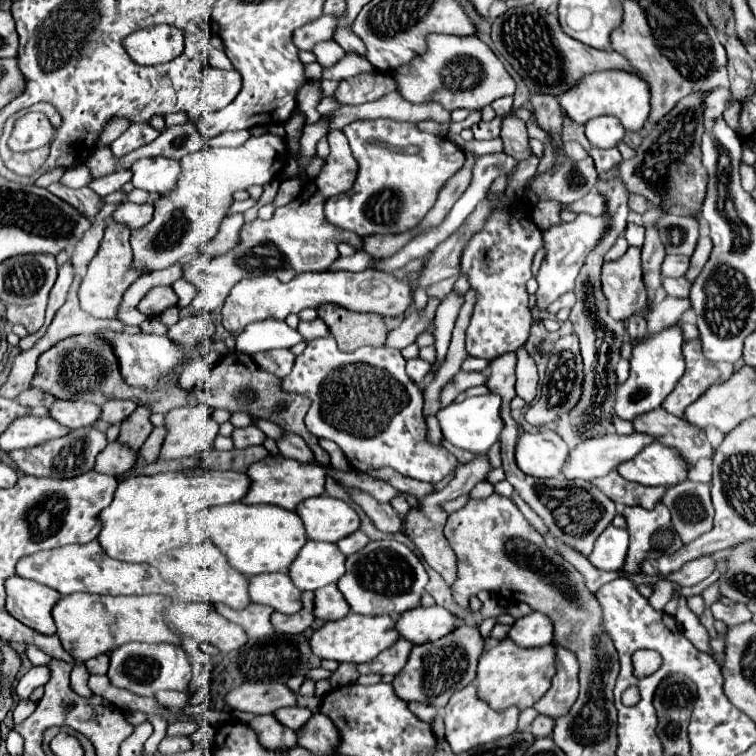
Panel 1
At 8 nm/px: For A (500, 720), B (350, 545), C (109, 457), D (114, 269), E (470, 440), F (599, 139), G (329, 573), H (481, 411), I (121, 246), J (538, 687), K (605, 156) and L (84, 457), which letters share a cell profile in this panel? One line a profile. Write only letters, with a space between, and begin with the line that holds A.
A
B
C
D I
E H
F
G
J
K
L

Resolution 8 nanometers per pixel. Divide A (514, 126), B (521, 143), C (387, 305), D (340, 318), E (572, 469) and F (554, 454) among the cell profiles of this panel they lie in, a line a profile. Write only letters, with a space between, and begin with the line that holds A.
A B
C
D
E
F

